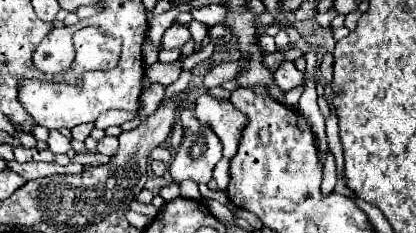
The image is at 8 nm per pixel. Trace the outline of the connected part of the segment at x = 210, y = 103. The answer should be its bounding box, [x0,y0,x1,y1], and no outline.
[194,93,246,159]

